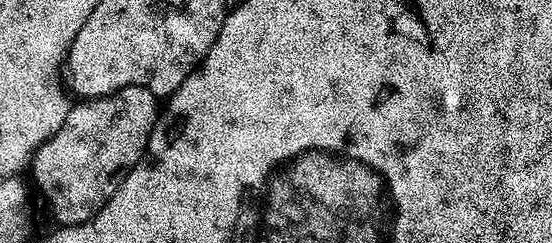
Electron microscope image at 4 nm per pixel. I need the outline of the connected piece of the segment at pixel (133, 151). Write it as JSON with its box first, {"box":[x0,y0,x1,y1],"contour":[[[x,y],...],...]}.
{"box":[32,84,160,225],"contour":[[[129,84],[111,93],[110,96],[86,98],[71,107],[64,126],[48,142],[39,146],[34,153],[32,172],[40,191],[46,195],[59,225],[82,224],[93,218],[97,212],[112,198],[120,182],[147,155],[150,147],[150,135],[154,123],[160,115],[159,97],[153,96],[144,86]]]}

